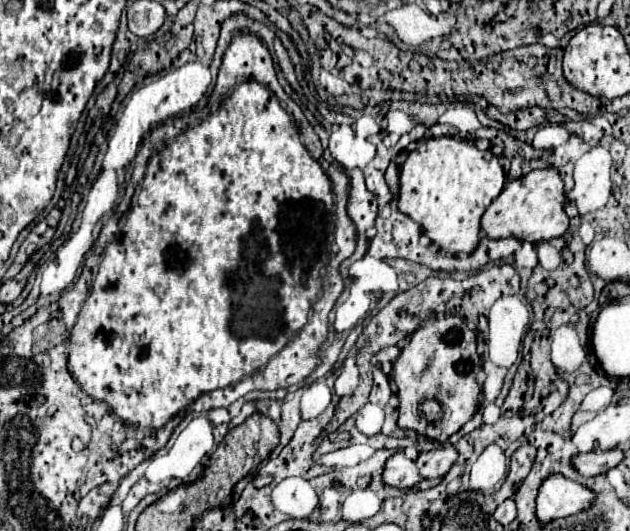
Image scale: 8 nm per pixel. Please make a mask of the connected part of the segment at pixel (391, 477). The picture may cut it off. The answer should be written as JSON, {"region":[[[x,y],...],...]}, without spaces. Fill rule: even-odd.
{"region":[[[398,451],[396,455],[392,455],[386,461],[386,469],[384,469],[384,481],[392,487],[398,489],[412,489],[418,481],[420,481],[420,473],[418,473],[418,465],[416,461],[408,459],[404,455],[404,451]]]}

